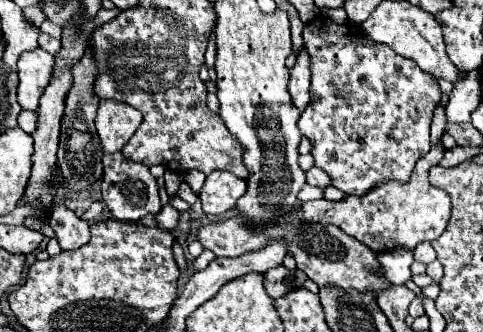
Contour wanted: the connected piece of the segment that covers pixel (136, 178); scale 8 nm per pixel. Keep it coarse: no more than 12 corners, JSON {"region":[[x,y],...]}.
{"region":[[120,151],[104,157],[102,197],[118,221],[162,209],[158,183]]}

